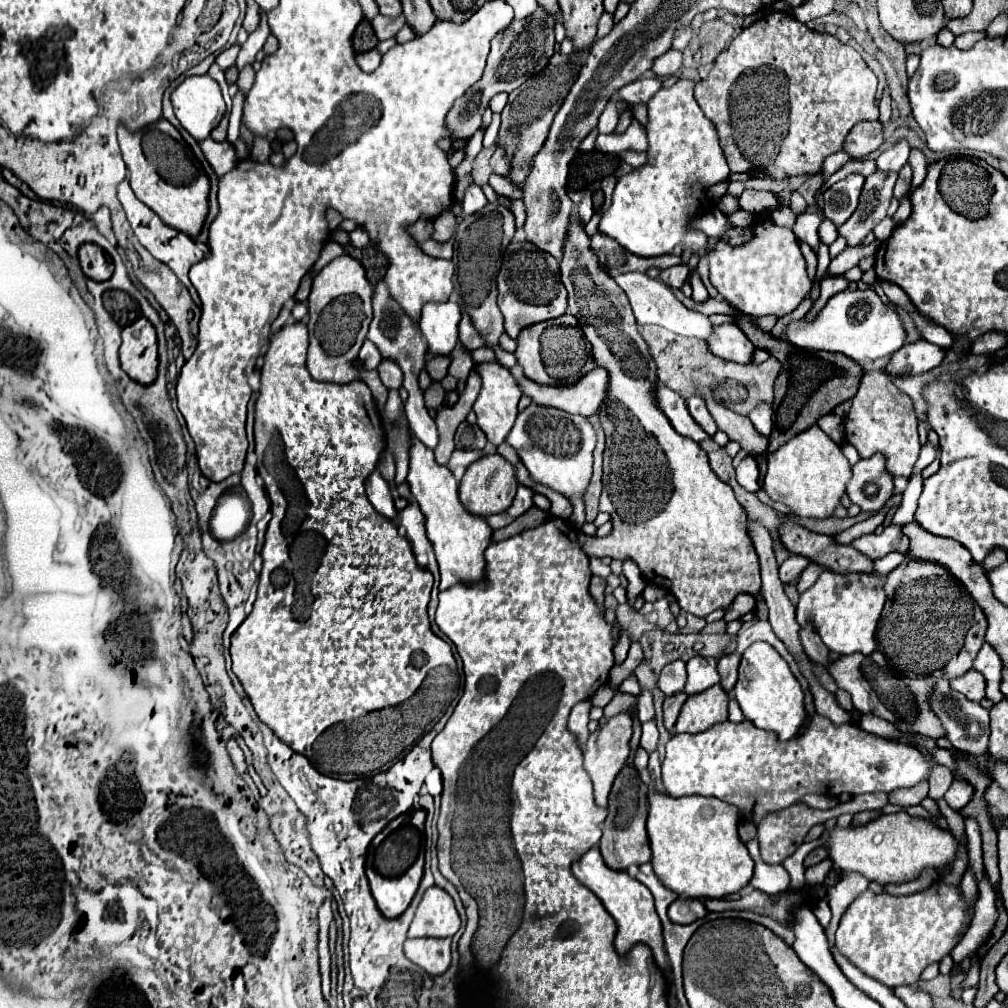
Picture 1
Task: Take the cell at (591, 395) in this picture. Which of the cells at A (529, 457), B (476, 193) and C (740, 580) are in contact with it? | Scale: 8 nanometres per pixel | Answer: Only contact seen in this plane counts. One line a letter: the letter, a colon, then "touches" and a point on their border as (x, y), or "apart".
A: touches (560, 409)
B: apart
C: touches (606, 385)

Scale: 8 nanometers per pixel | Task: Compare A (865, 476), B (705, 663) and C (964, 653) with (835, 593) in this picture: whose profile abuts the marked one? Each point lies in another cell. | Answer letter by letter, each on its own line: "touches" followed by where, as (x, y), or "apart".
A: apart
B: apart
C: touches (876, 632)

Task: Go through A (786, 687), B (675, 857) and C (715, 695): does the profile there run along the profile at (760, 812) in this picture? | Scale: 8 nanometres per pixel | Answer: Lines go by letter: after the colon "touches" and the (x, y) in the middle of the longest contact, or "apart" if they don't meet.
A: touches (769, 730)
B: touches (707, 796)
C: touches (702, 730)

